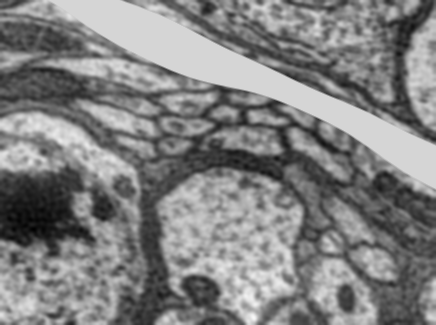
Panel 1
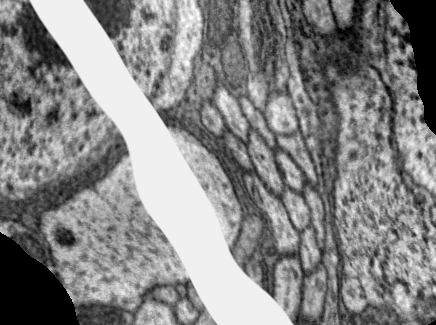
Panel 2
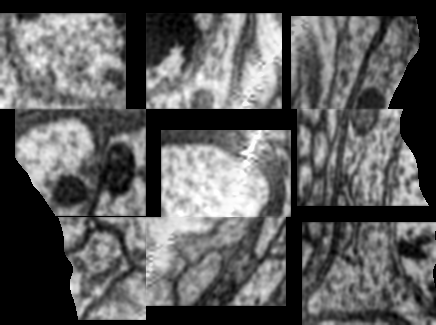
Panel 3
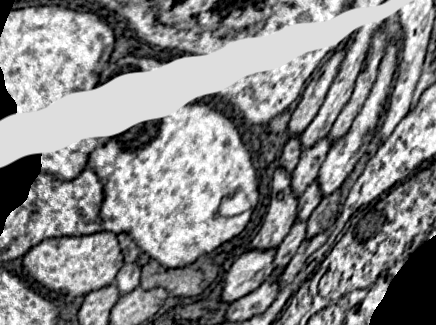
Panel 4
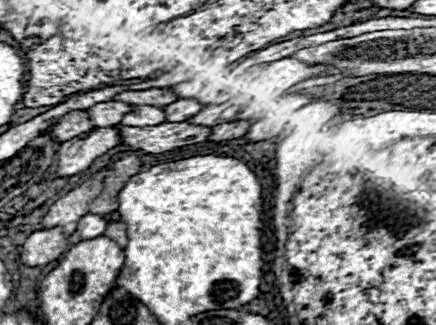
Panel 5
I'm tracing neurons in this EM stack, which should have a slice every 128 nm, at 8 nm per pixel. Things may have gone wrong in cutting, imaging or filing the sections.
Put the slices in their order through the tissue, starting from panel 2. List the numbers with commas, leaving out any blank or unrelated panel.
2, 5, 1, 3, 4

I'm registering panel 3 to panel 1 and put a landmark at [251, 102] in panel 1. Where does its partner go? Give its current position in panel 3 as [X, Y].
[311, 178]

